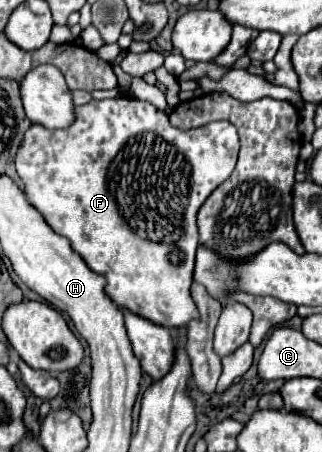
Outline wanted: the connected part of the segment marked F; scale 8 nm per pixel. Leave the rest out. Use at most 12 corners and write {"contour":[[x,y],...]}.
{"contour":[[132,97],[32,125],[28,201],[106,295],[164,327],[196,213],[234,171],[228,121]]}

